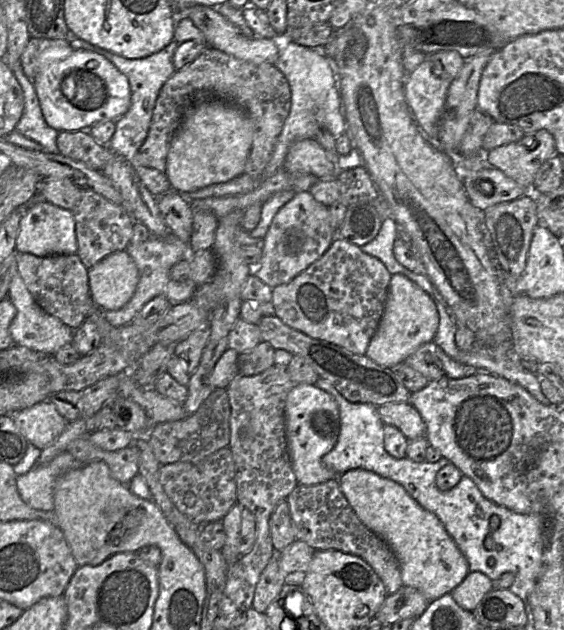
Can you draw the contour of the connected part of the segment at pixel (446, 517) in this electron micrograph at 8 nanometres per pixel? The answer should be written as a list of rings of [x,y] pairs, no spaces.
[[[319,378],[318,388],[330,394],[337,402],[340,414],[340,433],[334,448],[325,454],[321,462],[338,476],[351,469],[361,468],[374,472],[384,478],[391,479],[403,486],[407,493],[424,509],[434,513],[453,538],[456,545],[467,559],[471,572],[482,572],[491,580],[497,580],[506,572],[515,576],[510,591],[528,604],[528,596],[532,591],[542,569],[542,556],[545,548],[546,526],[540,515],[521,514],[486,498],[474,481],[463,475],[456,486],[448,491],[441,491],[435,483],[436,474],[442,468],[441,462],[415,462],[407,456],[401,459],[392,457],[384,448],[384,422],[373,404],[362,404],[348,401],[330,382]]]

